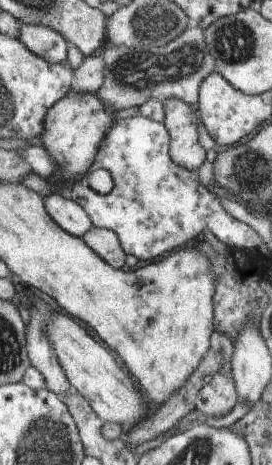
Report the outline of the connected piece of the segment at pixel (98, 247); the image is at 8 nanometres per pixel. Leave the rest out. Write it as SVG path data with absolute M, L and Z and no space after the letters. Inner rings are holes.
M94 227L84 234L83 240L105 262L114 268L124 268L127 253L122 248L118 234L104 227Z

